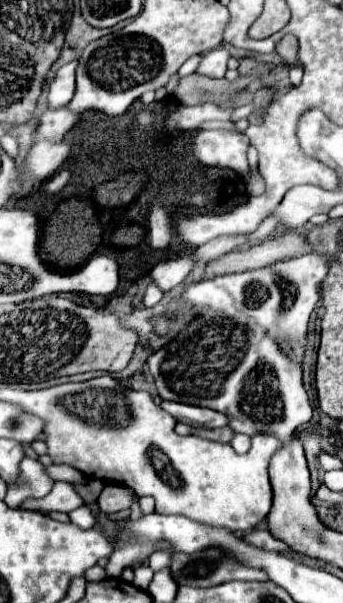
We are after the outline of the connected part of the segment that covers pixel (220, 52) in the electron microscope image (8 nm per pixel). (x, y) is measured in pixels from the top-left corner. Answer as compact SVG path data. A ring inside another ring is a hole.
M213 49L205 55L201 67L197 69L197 73L207 75L207 77L225 77L227 71L227 61L229 61L229 51L227 49Z

